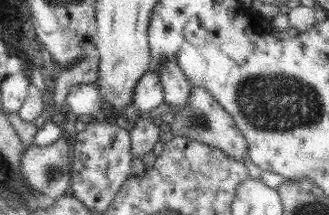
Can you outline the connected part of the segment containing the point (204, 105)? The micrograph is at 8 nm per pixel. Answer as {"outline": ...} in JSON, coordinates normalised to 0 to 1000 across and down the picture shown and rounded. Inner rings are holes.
{"outline":[[[584,400],[584,423],[556,502],[511,488],[505,521],[526,526],[529,558],[517,577],[529,633],[568,637],[571,647],[626,665],[650,688],[669,688],[696,735],[742,753],[754,730],[754,670],[736,614],[717,591],[702,535],[614,405]]]}

